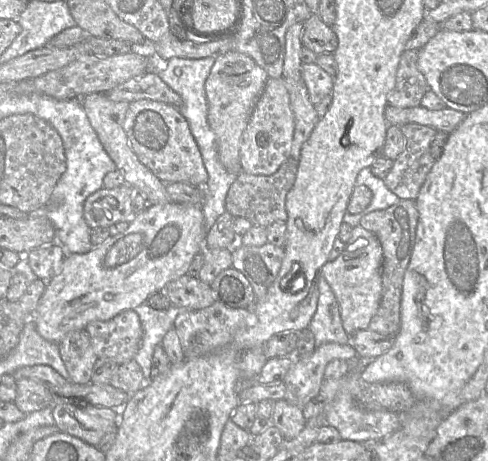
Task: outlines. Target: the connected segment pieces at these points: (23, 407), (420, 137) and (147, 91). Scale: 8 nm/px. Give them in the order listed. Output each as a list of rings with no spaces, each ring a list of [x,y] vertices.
[[[18,379],[15,405],[24,414],[30,414],[53,405],[51,390],[44,384],[30,379]]]
[[[419,123],[399,127],[405,137],[405,148],[393,161],[384,182],[400,199],[415,200],[436,161],[430,147],[437,130]]]
[[[150,71],[125,81],[105,94],[115,102],[153,100],[176,108],[180,108],[183,104],[181,96],[163,82],[156,73]]]

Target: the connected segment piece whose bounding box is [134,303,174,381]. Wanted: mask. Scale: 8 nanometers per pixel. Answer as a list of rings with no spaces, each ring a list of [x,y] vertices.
[[[147,303],[135,309],[140,317],[143,336],[135,361],[142,369],[146,381],[152,376],[152,356],[157,345],[162,343],[165,334],[174,328],[174,314],[172,311],[154,309]]]

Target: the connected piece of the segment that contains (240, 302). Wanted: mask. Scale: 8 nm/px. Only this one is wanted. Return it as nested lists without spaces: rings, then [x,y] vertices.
[[[234,267],[222,271],[210,284],[217,300],[236,309],[253,309],[257,301],[248,279]]]

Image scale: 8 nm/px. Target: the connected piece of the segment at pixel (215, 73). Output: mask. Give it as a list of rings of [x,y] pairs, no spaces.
[[[233,49],[215,57],[206,79],[208,122],[216,137],[220,161],[234,175],[242,171],[240,161],[242,136],[268,79],[267,72],[251,57]]]

